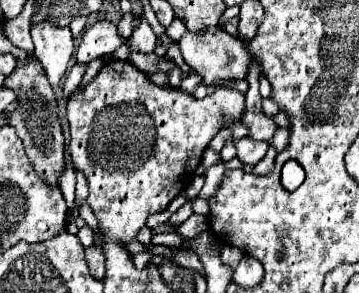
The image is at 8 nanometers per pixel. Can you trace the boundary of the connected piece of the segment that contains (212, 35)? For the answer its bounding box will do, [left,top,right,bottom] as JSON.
[180,26,250,84]

